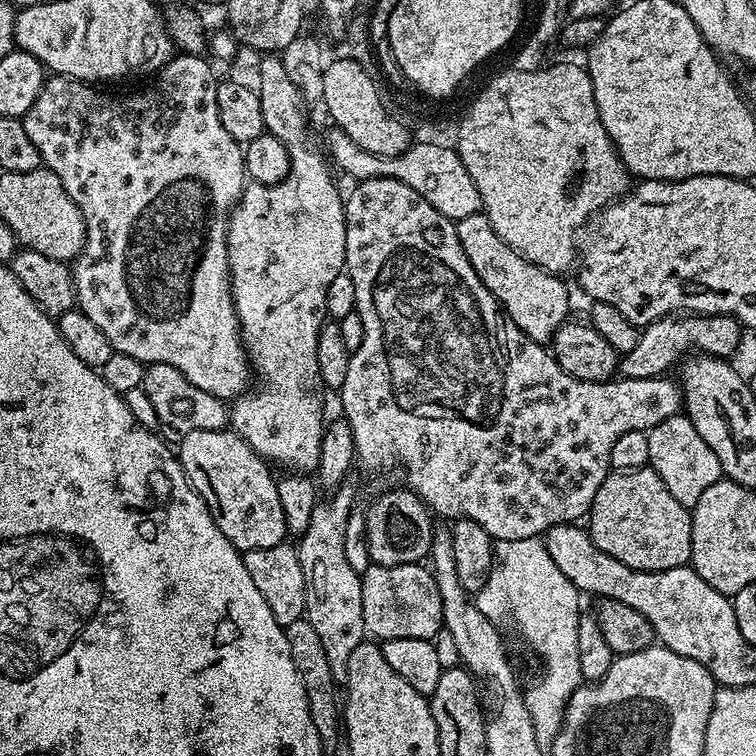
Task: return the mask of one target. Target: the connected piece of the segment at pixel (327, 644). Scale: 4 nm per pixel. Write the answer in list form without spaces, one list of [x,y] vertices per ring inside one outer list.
[[[344,486],[335,493],[333,500],[319,501],[311,512],[310,524],[299,537],[296,549],[306,579],[305,619],[314,627],[324,647],[334,679],[342,682],[350,654],[366,638],[362,618],[361,575],[350,569],[346,562],[346,525],[353,515],[352,503],[356,492]]]

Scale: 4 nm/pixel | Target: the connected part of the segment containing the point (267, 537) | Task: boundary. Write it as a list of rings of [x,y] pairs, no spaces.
[[[219,428],[218,430],[194,430],[179,437],[178,459],[192,489],[206,502],[218,530],[230,538],[234,547],[241,553],[250,550],[262,550],[270,546],[285,543],[289,535],[286,526],[286,514],[282,514],[282,502],[278,498],[277,477],[272,476],[273,469],[263,460],[238,433]]]

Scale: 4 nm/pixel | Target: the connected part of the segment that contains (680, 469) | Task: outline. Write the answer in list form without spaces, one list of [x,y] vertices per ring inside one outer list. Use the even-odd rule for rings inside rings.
[[[677,414],[658,422],[658,426],[648,429],[648,441],[650,442],[650,458],[648,464],[666,482],[666,490],[682,502],[682,506],[691,510],[702,498],[706,486],[714,486],[714,482],[722,479],[718,454],[706,446],[702,434],[694,430],[687,414]]]

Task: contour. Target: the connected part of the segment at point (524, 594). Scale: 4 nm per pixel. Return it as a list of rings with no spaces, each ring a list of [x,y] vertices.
[[[522,538],[521,540],[497,540],[494,544],[494,563],[490,570],[490,578],[486,578],[486,586],[474,594],[474,603],[486,618],[497,622],[503,616],[509,616],[516,623],[520,636],[537,652],[544,656],[548,652],[548,661],[544,664],[544,673],[537,684],[527,686],[524,701],[530,710],[530,718],[534,722],[536,741],[542,746],[551,745],[556,736],[556,729],[564,718],[564,708],[569,698],[583,683],[578,655],[578,622],[582,615],[580,609],[581,593],[568,578],[559,570],[554,558],[550,558],[548,545],[540,538]]]

